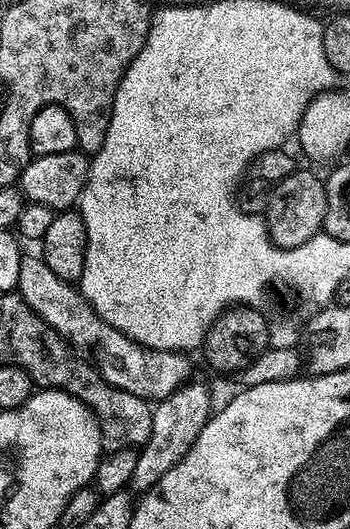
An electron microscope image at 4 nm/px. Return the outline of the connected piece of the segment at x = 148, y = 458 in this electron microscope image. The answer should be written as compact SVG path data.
M187 381L175 392L154 406L151 437L137 453L135 469L129 484L130 490L143 495L157 485L167 473L190 450L211 416L213 406L208 389L201 383Z

